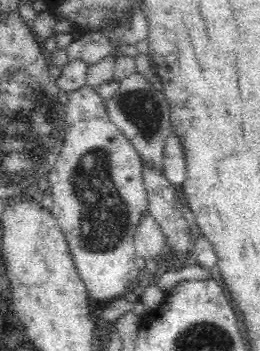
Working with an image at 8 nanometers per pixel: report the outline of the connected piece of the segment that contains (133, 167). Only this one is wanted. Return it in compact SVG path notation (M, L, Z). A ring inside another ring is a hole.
M86 84L82 88L69 92L68 96L68 103L64 106L64 142L58 160L56 160L56 164L54 164L54 168L52 168L48 179L48 182L50 182L48 193L53 197L51 213L56 219L60 230L64 233L70 254L76 266L76 271L78 271L78 275L80 275L82 282L84 282L86 286L87 294L99 301L112 300L125 295L125 286L128 286L130 277L136 275L136 254L134 247L135 230L136 226L140 224L144 212L149 212L148 195L142 178L142 159L139 157L133 144L124 136L124 133L120 132L120 129L110 120L106 110L105 100L100 97L91 86Z

